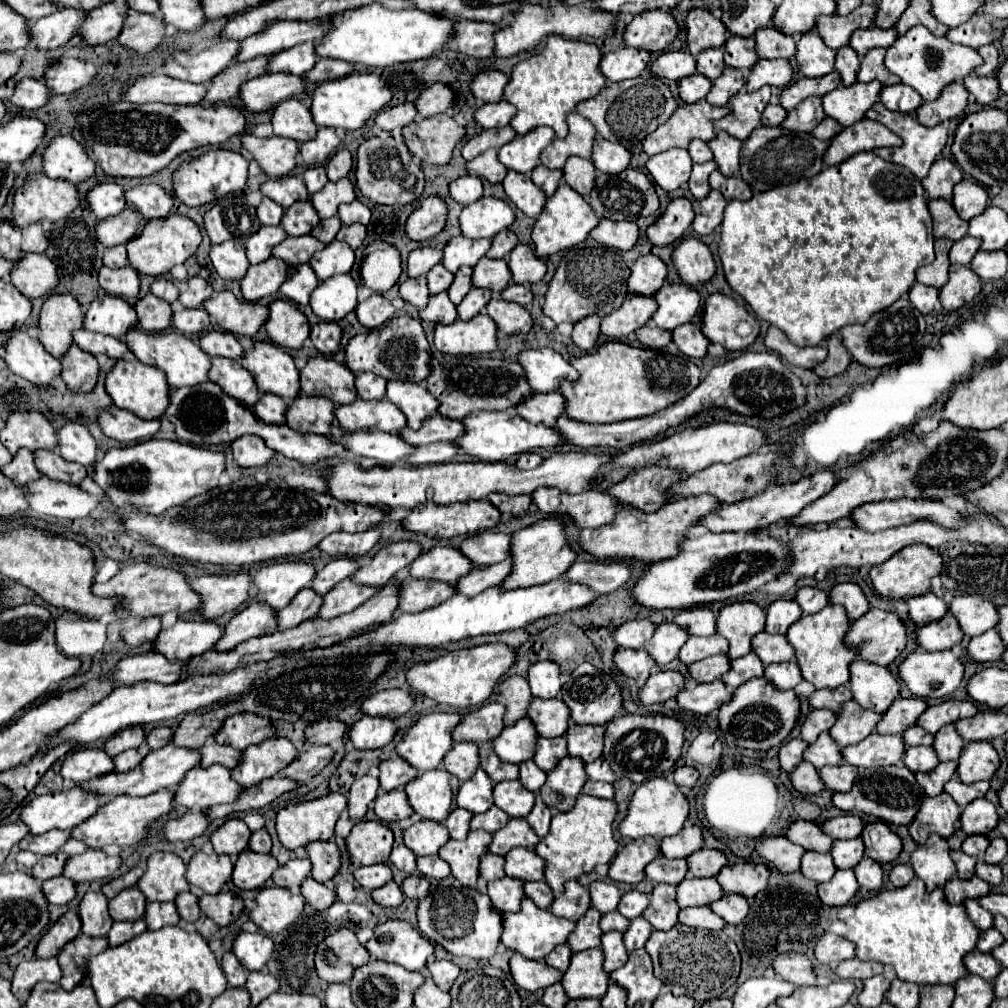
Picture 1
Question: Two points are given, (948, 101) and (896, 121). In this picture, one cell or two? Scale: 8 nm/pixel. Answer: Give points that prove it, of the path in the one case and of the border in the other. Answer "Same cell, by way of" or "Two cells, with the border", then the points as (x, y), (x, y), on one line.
Two cells, with the border (914, 113), (915, 118), (921, 124), (923, 124), (923, 126), (935, 127), (937, 124), (947, 122)

